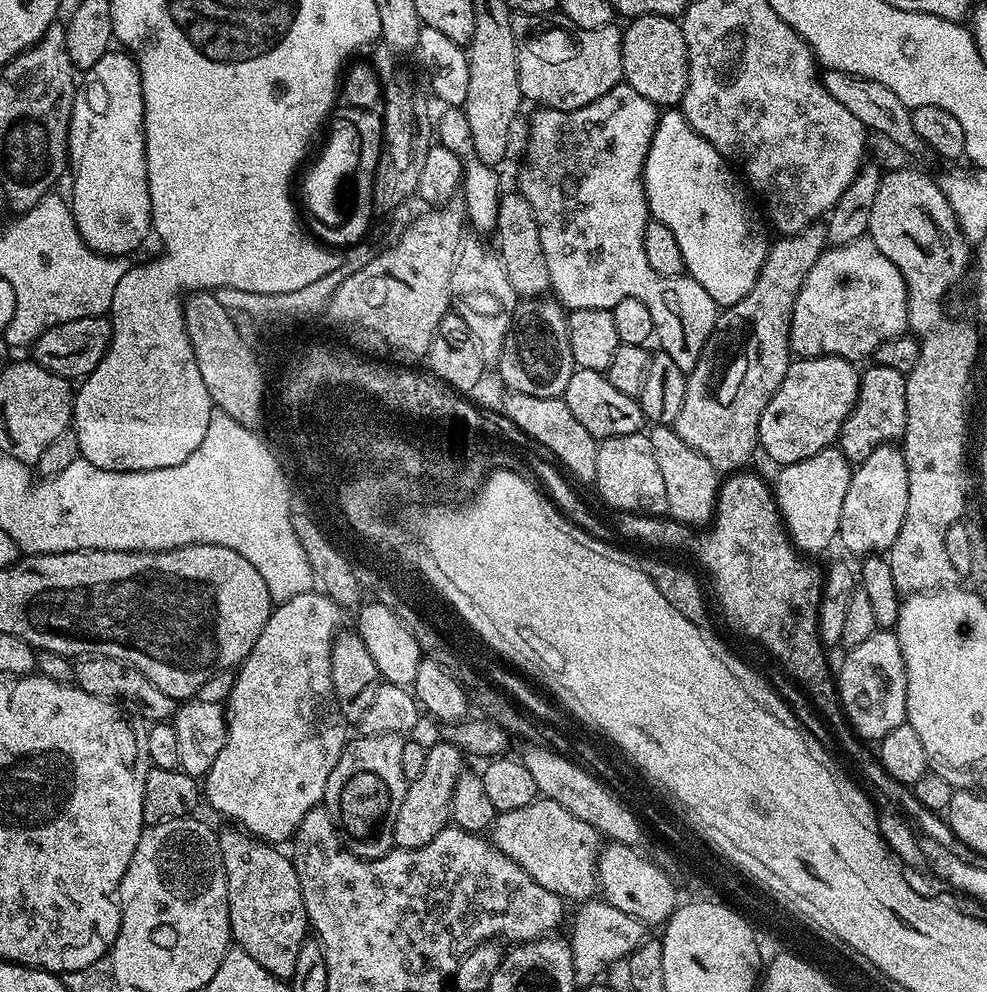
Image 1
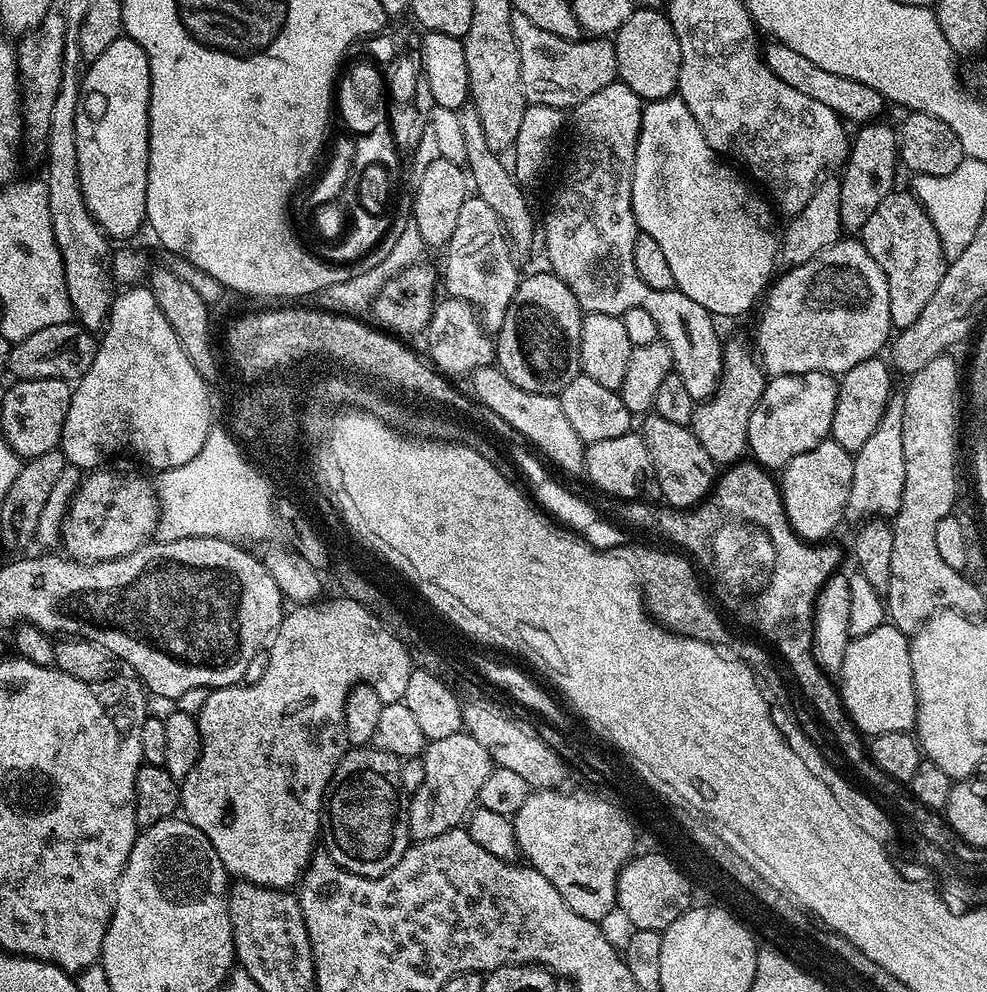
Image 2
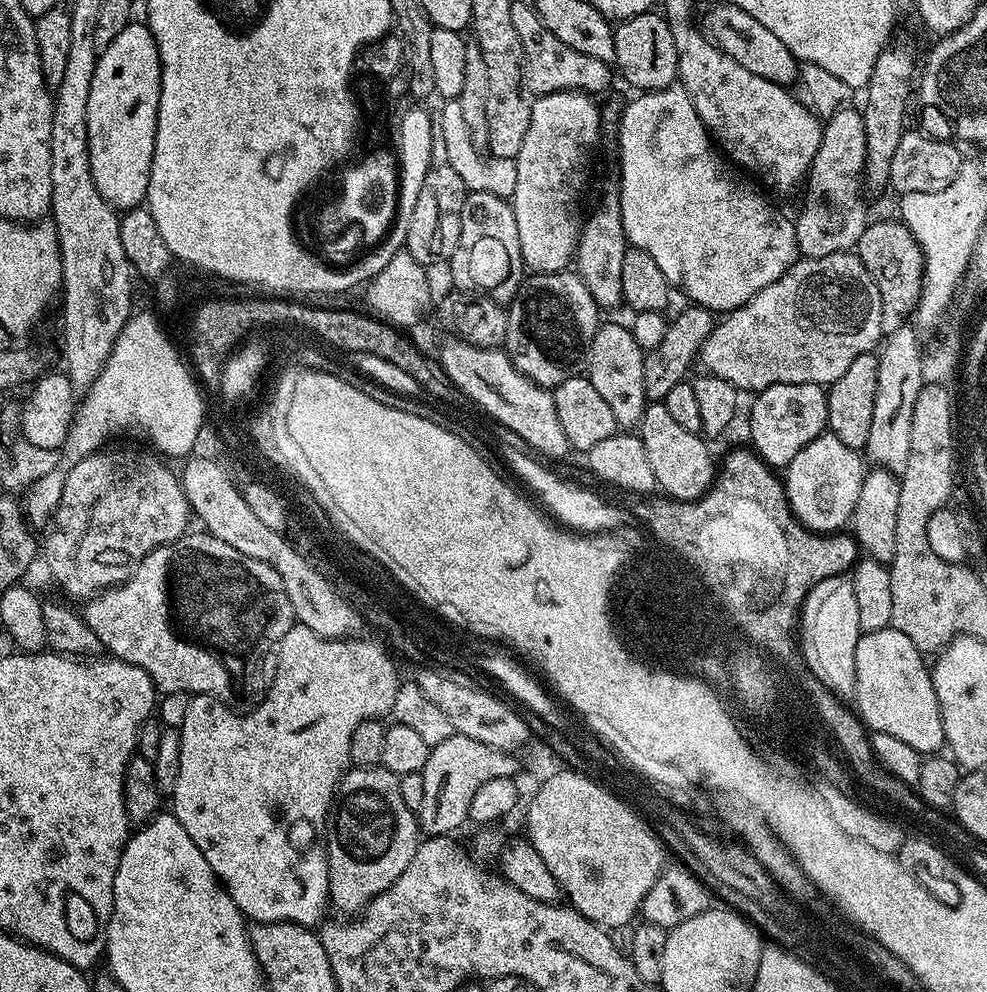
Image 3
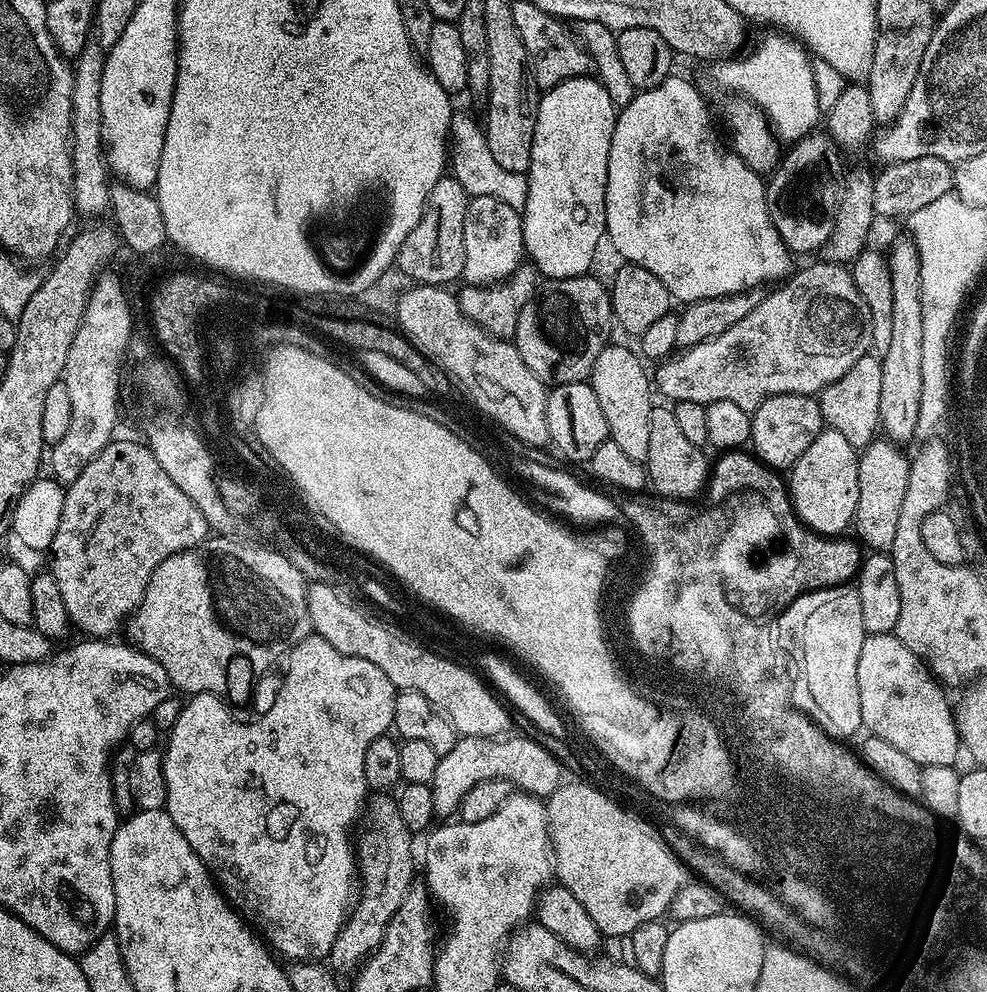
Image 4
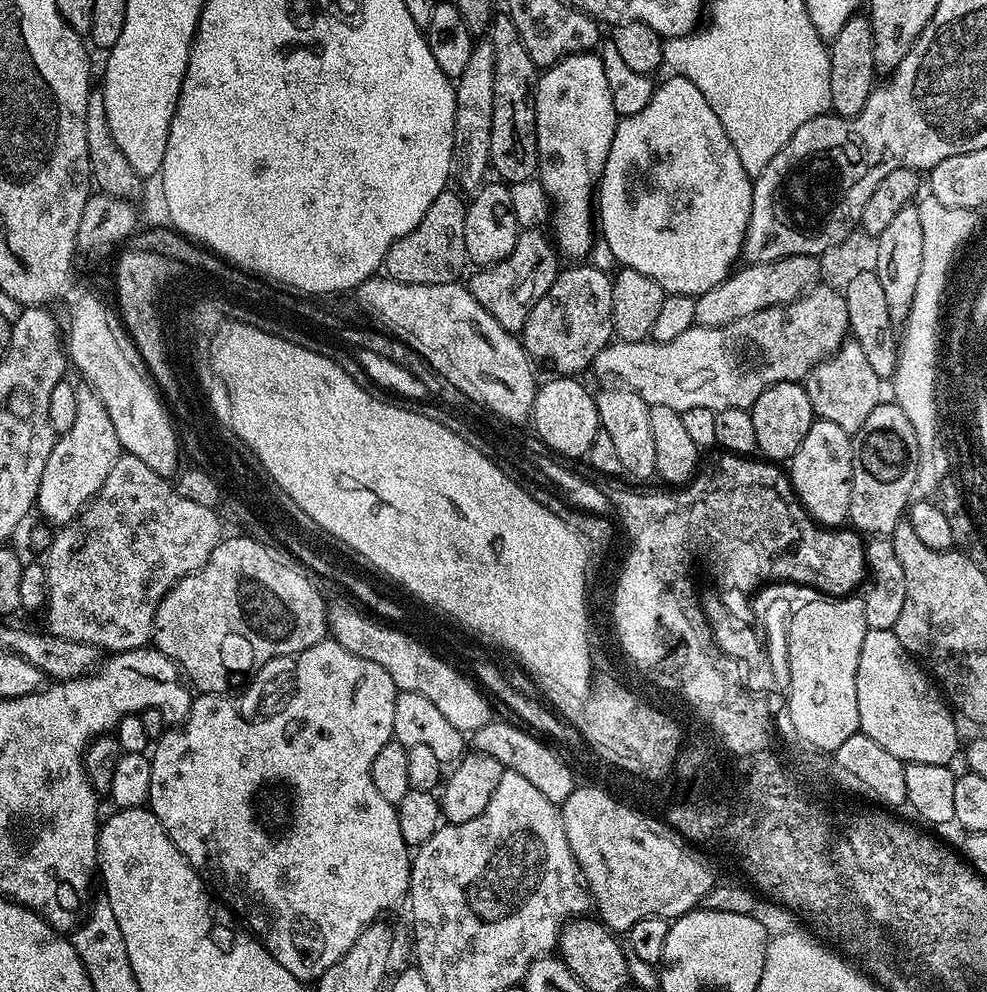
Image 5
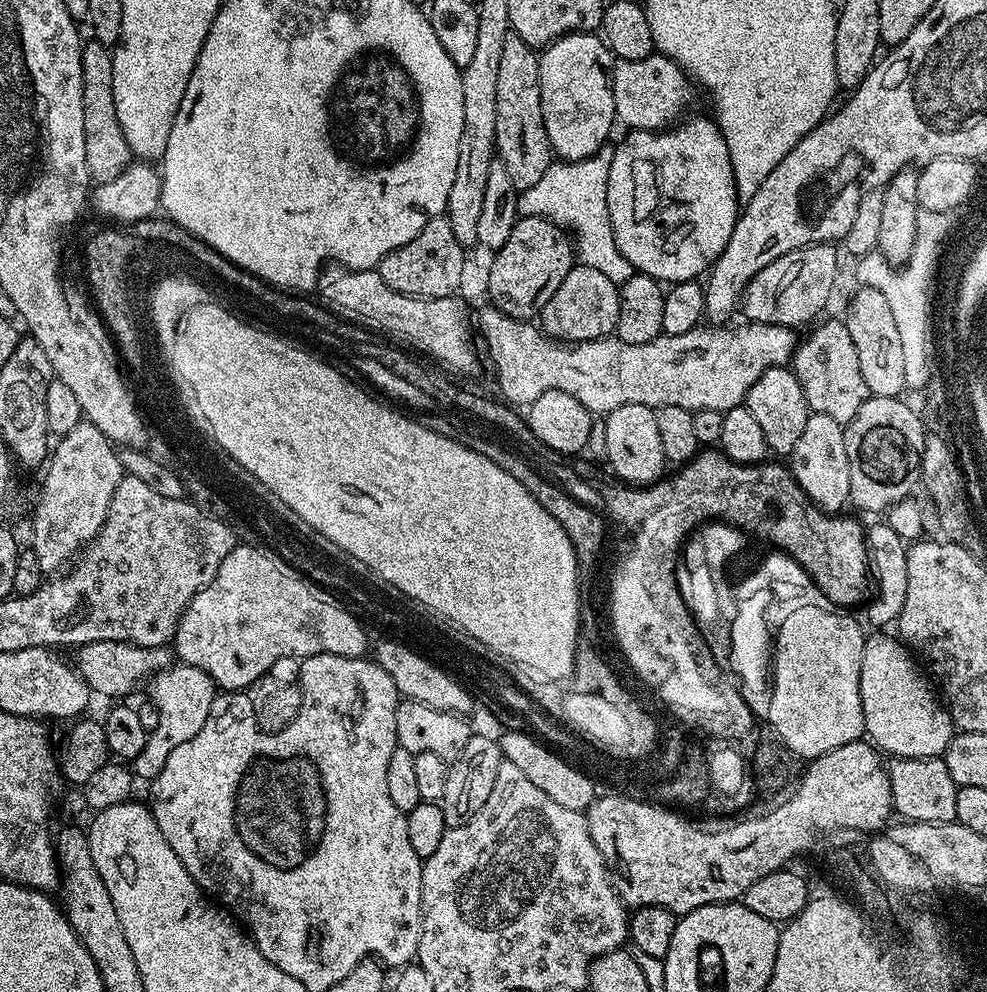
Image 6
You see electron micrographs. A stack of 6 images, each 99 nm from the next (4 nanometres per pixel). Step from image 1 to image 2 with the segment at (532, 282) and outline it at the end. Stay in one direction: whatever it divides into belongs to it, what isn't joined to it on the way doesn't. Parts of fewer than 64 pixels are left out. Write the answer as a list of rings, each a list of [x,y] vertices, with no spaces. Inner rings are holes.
[[[471,102],[459,109],[462,138],[466,138],[466,168],[470,173],[470,184],[475,195],[482,198],[482,202],[490,202],[494,214],[504,227],[504,233],[512,241],[512,246],[517,257],[523,258],[532,247],[538,244],[538,216],[532,213],[532,204],[523,192],[520,181],[510,171],[509,165],[503,164],[501,153],[490,150],[486,143],[486,133],[482,130],[482,118]]]

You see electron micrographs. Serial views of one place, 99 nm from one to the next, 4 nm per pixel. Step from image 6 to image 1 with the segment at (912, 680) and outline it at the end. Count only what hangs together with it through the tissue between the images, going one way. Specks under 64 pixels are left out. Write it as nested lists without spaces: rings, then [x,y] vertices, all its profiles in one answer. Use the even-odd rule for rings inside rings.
[[[878,630],[874,634],[870,634],[870,638],[866,638],[866,642],[848,648],[846,654],[848,657],[841,662],[840,672],[838,668],[840,706],[857,737],[868,742],[871,742],[870,740],[878,742],[883,736],[890,734],[890,730],[894,730],[894,726],[905,724],[908,714],[906,710],[906,670],[902,650],[898,646],[898,638],[895,631]]]

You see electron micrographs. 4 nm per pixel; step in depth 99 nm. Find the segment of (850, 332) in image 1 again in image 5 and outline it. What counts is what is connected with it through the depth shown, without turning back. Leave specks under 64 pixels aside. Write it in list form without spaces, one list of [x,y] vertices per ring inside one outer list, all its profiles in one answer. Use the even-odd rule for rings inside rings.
[[[813,286],[804,293],[803,296],[792,300],[788,304],[779,304],[776,308],[767,308],[758,314],[750,314],[746,318],[738,318],[738,322],[730,322],[726,326],[718,326],[717,328],[702,328],[694,326],[690,330],[686,330],[686,334],[678,334],[678,338],[674,338],[674,342],[666,342],[665,344],[657,344],[655,340],[649,338],[638,342],[609,342],[596,357],[593,358],[590,365],[591,371],[596,371],[600,376],[613,376],[613,381],[619,382],[623,387],[629,388],[632,392],[637,392],[640,397],[648,403],[648,405],[657,404],[658,406],[670,406],[670,410],[678,410],[680,413],[692,409],[693,406],[706,406],[706,410],[717,413],[722,410],[730,410],[731,408],[751,409],[752,404],[766,391],[770,386],[774,386],[778,382],[786,382],[787,380],[803,381],[808,375],[808,371],[816,364],[821,364],[828,356],[833,356],[840,349],[841,344],[845,343],[850,336],[850,327],[848,325],[848,310],[843,295],[837,289],[829,286]]]

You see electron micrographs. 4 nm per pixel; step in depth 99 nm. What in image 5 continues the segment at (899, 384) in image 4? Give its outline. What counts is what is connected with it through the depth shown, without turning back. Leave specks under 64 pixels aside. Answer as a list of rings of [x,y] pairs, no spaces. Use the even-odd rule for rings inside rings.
[[[909,206],[898,210],[890,226],[886,226],[886,230],[882,230],[882,234],[877,237],[877,242],[876,277],[878,282],[882,282],[882,290],[886,293],[886,306],[890,310],[893,325],[900,326],[907,321],[910,314],[914,302],[914,290],[918,290],[918,274],[922,274],[924,239],[919,207]]]

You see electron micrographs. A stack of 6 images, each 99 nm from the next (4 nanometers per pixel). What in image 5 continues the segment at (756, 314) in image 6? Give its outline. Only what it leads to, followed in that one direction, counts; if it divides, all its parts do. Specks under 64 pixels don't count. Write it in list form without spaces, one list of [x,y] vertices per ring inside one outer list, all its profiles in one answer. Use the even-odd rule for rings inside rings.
[[[813,255],[784,256],[780,260],[761,264],[745,263],[737,267],[721,284],[696,297],[694,302],[696,324],[702,328],[717,328],[730,322],[738,322],[738,318],[758,314],[767,308],[788,304],[803,296],[821,279],[821,276],[820,261]]]

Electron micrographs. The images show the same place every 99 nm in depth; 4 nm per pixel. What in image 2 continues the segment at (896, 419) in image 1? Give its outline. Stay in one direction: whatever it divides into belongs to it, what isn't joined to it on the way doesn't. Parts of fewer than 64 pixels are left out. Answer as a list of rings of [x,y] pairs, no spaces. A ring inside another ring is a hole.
[[[873,358],[858,362],[848,372],[839,377],[838,387],[840,394],[834,412],[834,422],[832,423],[831,439],[836,441],[838,446],[842,446],[850,453],[862,450],[870,439],[870,434],[878,430],[878,424],[886,414],[888,400],[894,395],[892,388],[893,369],[887,359]]]

